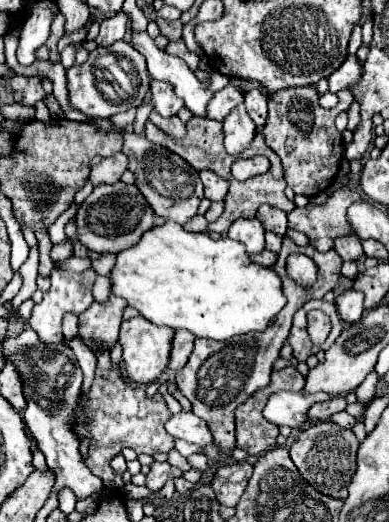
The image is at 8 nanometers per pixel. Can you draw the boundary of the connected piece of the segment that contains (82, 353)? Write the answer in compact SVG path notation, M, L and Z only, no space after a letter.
M80 338L68 340L66 344L74 350L76 360L78 360L78 366L80 366L80 368L82 368L82 372L84 372L84 386L82 386L82 392L84 392L84 396L86 396L86 394L88 394L88 390L90 390L90 386L92 386L92 382L94 382L96 358L94 358L92 350L90 350L90 348L86 348L86 346L82 344L82 340L80 340Z

